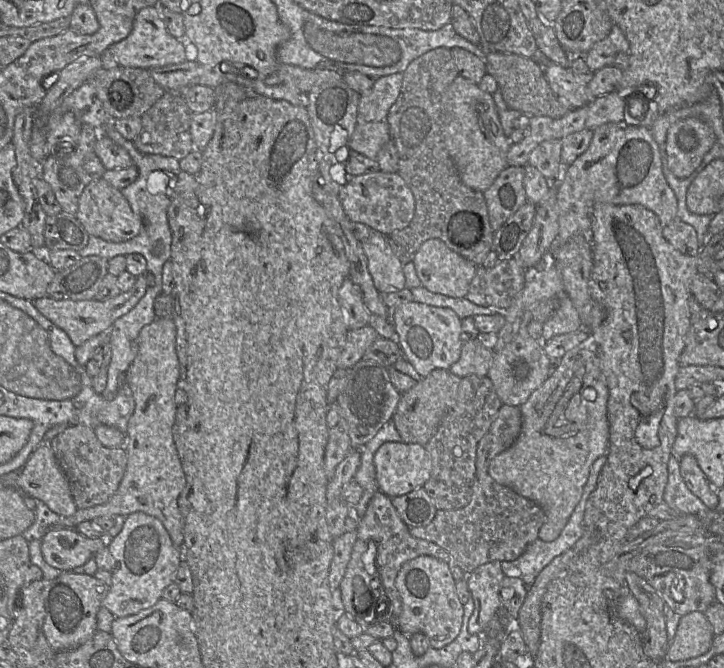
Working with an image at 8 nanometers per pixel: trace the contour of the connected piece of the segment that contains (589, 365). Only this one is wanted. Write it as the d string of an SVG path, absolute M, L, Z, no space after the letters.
M584 345L568 351L559 359L556 370L519 407L522 426L515 443L495 456L489 465L489 474L496 482L513 489L542 507L546 520L539 530L539 538L546 542L557 539L561 534L582 498L592 464L607 452L608 397L608 387L593 347Z

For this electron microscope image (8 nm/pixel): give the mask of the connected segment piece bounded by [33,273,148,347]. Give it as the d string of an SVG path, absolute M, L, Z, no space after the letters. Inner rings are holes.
M146 273L136 277L133 287L128 292L121 292L115 298L99 301L90 300L57 300L44 296L34 300L37 310L53 324L61 328L78 347L87 340L100 333L108 333L113 323L121 316L128 313L145 295L147 290Z

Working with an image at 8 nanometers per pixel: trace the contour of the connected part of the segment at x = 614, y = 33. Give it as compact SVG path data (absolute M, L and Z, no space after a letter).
M613 25L606 38L597 42L584 55L584 59L591 71L596 72L601 68L613 65L619 53L628 53L629 43L622 30Z

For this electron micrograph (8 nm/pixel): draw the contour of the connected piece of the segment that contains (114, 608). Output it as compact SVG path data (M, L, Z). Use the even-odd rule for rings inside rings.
M143 512L126 516L123 529L108 541L108 548L114 557L114 567L103 607L116 618L130 616L155 605L165 588L175 582L178 567L183 561L182 550L174 545L162 522Z

